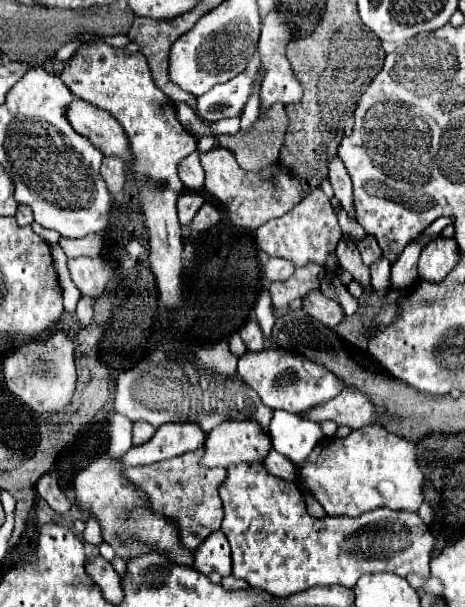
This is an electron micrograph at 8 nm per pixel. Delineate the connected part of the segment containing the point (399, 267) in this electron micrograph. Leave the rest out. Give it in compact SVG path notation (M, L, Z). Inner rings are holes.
M411 242L403 254L399 256L399 260L393 264L391 270L391 280L393 280L393 288L401 288L401 286L413 286L417 282L417 262L419 262L419 254L423 250L421 242Z

